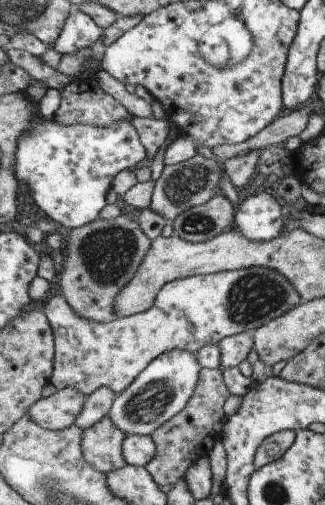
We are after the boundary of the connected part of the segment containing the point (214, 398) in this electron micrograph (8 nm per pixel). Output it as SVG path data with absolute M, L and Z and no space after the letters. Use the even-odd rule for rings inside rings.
M201 368L187 403L148 435L154 443L154 454L145 462L142 473L151 477L159 489L171 489L199 457L208 453L209 446L220 441L221 427L226 419L221 407L230 395L220 371L221 368Z

